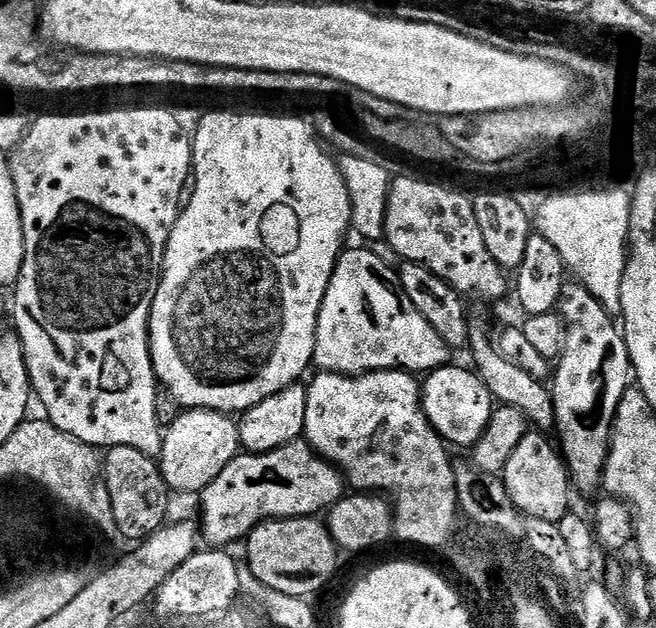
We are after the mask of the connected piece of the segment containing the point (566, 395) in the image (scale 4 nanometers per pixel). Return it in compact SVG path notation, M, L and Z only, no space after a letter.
M575 282L565 283L558 315L564 322L565 330L564 347L560 349L554 364L554 375L550 380L556 415L554 432L555 435L560 435L558 448L568 465L573 489L577 493L599 493L604 483L604 467L608 461L608 447L612 445L612 428L616 425L618 406L630 386L630 377L633 375L632 359L617 321L610 314L606 314L598 298L594 298L594 294L590 294L590 290L586 290L582 285Z

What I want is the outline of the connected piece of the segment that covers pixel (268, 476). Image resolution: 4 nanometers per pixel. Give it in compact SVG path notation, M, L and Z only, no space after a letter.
M303 439L290 442L278 450L270 450L266 454L241 454L235 456L199 493L200 516L198 524L202 529L202 540L205 545L220 550L225 546L232 546L235 540L243 541L264 520L285 520L295 516L316 516L325 510L331 509L337 500L341 499L346 492L346 481L340 469L324 460L317 452L312 451L311 446Z

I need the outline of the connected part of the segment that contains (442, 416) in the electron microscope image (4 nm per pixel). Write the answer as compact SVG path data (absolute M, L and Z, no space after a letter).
M445 366L427 373L422 380L424 413L433 430L449 445L471 449L477 438L484 433L492 417L494 401L490 390L482 383L471 367Z

